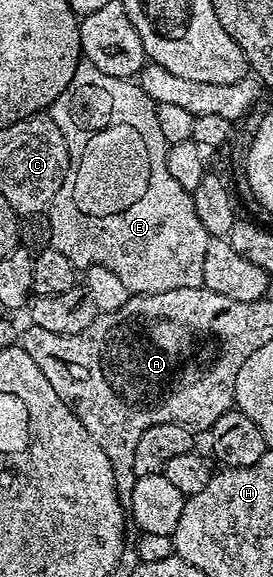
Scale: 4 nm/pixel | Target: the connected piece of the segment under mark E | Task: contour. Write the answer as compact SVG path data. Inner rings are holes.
M83 61L75 69L73 84L53 103L51 118L59 125L59 131L63 134L69 148L81 147L81 152L78 155L76 152L75 162L71 167L71 186L68 190L63 189L57 195L52 207L47 212L49 235L53 238L52 250L63 253L63 257L71 260L74 268L77 269L96 266L111 269L111 273L115 273L115 277L119 277L119 281L123 281L123 285L127 285L127 289L133 295L170 294L202 286L203 263L204 258L207 257L207 245L211 236L207 233L207 229L203 229L203 221L199 221L199 213L195 213L192 194L185 191L183 185L179 185L179 181L175 181L175 177L171 177L171 172L167 169L167 153L170 144L165 142L163 133L159 133L157 104L153 102L153 99L147 97L147 93L143 93L143 89L136 82L119 77L107 77L107 73L99 73L99 69L95 69L95 65Z

